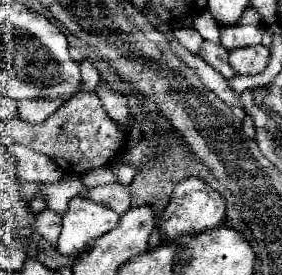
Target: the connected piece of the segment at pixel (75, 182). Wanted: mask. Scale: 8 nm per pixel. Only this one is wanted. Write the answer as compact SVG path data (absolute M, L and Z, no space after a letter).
M75 175L71 177L71 181L59 181L59 183L47 183L41 185L39 193L47 195L47 207L57 211L59 215L63 215L67 209L67 203L71 197L81 197L87 193L87 187L81 183L81 179Z

